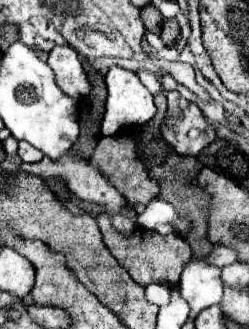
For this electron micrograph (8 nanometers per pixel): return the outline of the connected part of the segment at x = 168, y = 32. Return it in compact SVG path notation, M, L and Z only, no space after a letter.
M165 20L161 26L161 40L165 46L175 46L179 42L179 24L175 20Z

